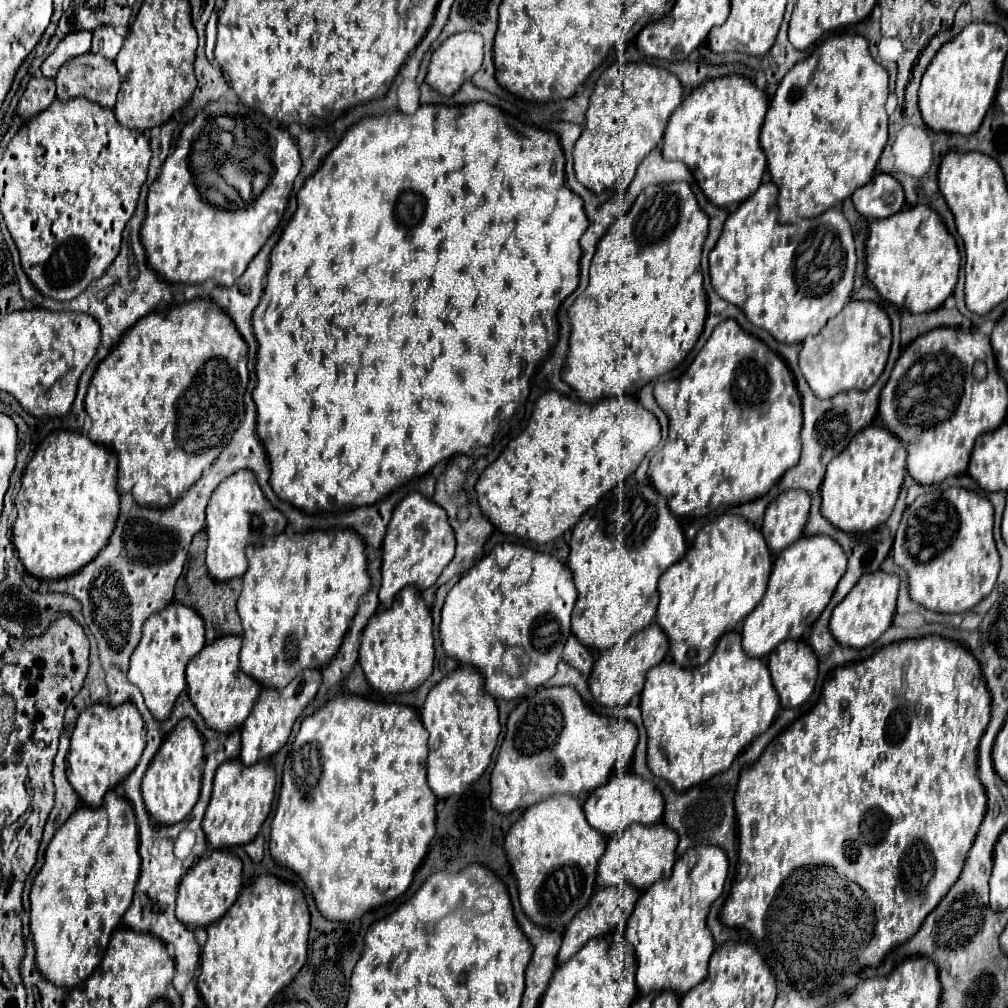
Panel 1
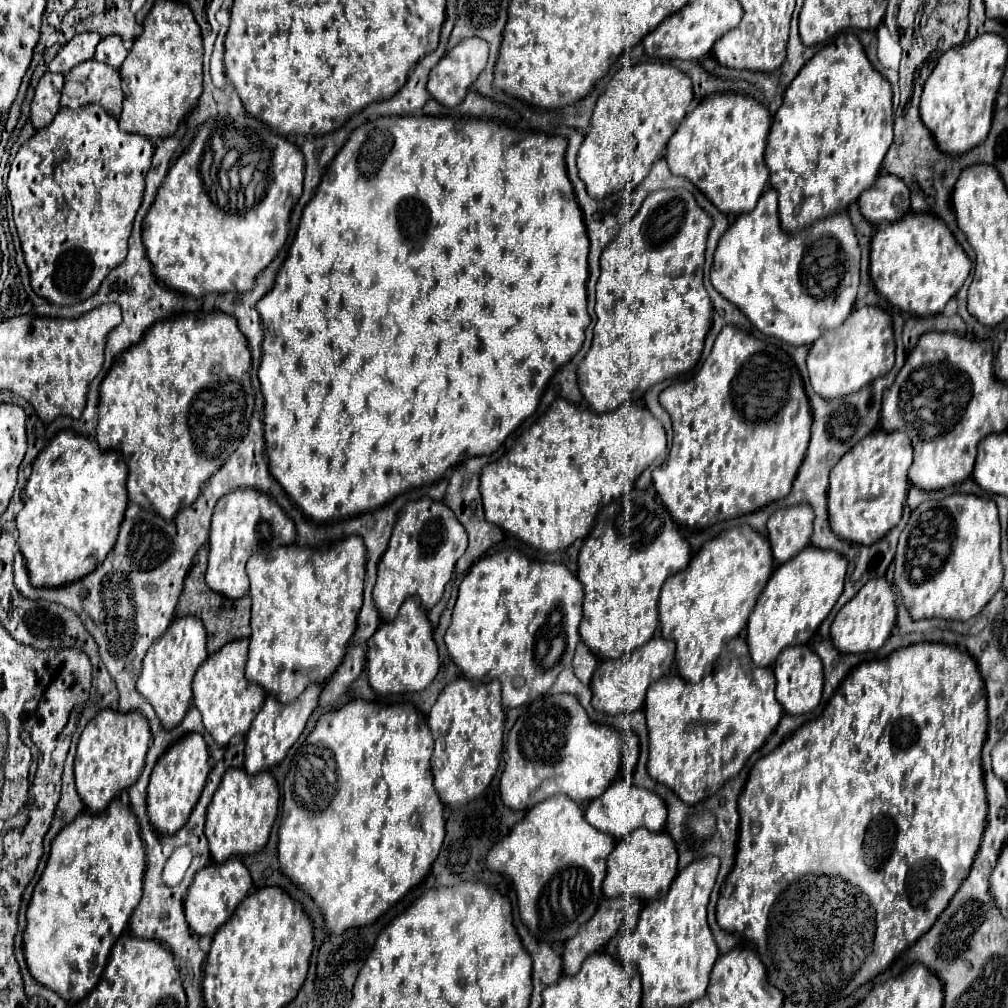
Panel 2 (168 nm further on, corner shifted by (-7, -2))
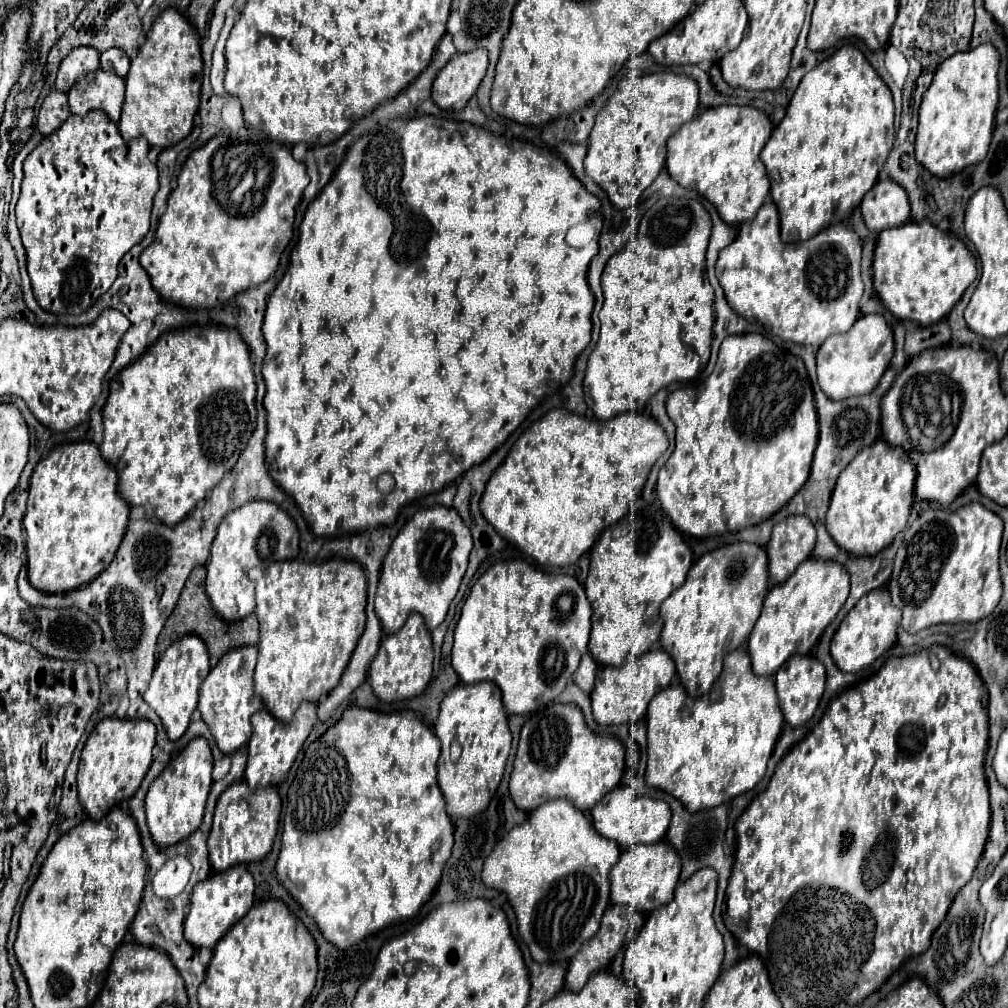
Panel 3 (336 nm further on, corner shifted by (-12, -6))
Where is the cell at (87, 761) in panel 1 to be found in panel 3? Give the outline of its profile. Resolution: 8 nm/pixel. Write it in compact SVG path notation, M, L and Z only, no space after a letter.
M107 717L91 731L79 763L77 787L79 801L91 819L101 819L113 805L129 799L141 785L151 767L151 751L155 747L155 725L145 719Z

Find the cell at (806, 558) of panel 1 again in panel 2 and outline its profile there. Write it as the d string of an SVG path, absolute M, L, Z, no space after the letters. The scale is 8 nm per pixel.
M808 545L804 551L794 555L788 563L780 565L768 585L764 587L756 609L748 619L748 649L752 661L758 667L768 667L774 663L776 655L790 645L808 643L816 633L820 623L826 619L830 609L836 605L844 579L848 561L836 551L820 551L820 547Z

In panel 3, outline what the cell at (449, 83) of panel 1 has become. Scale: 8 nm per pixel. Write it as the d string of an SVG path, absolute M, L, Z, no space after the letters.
M485 49L457 53L435 77L431 99L441 109L463 109L485 77L487 63L489 57Z

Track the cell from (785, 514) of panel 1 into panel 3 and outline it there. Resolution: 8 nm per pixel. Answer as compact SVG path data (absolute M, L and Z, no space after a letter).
M791 515L773 527L767 545L769 555L769 581L783 583L815 547L817 531L807 515Z

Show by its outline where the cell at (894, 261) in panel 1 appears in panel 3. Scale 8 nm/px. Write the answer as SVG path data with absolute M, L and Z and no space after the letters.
M911 221L879 233L873 259L873 287L881 303L901 321L913 319L923 327L941 321L975 277L977 265L965 243L929 221Z

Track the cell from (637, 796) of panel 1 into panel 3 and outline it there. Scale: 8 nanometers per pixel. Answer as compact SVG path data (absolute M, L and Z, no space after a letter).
M620 785L613 789L597 807L591 811L595 831L611 841L617 841L622 849L635 847L637 843L657 843L665 839L665 831L669 827L671 811L669 805L661 799L639 797L629 785Z

